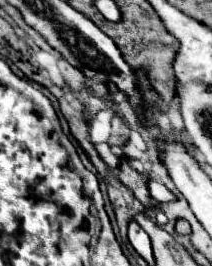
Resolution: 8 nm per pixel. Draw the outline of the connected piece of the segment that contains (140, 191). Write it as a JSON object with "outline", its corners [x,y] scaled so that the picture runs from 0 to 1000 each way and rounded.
{"outline":[[[571,598],[571,628],[561,628],[561,650],[552,658],[561,658],[571,688],[599,695],[599,711],[618,711],[684,778],[703,778],[722,763],[712,741],[703,741],[703,718],[693,718],[703,665],[684,650],[656,650],[656,643],[618,635],[618,620],[608,620],[599,598]]]}

